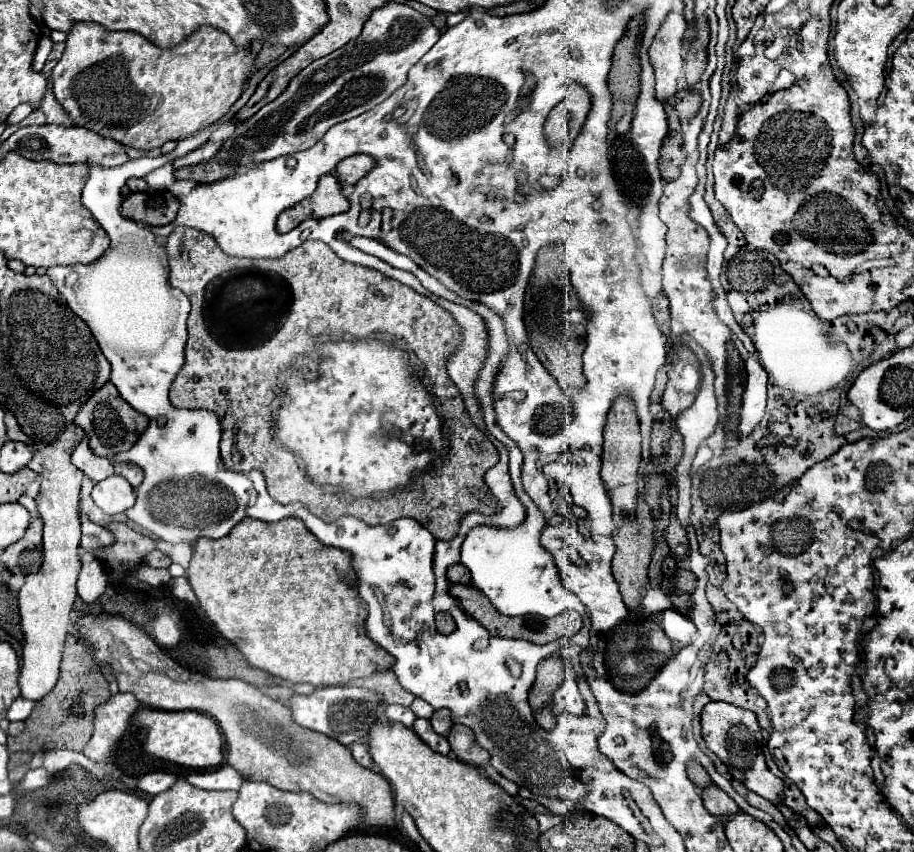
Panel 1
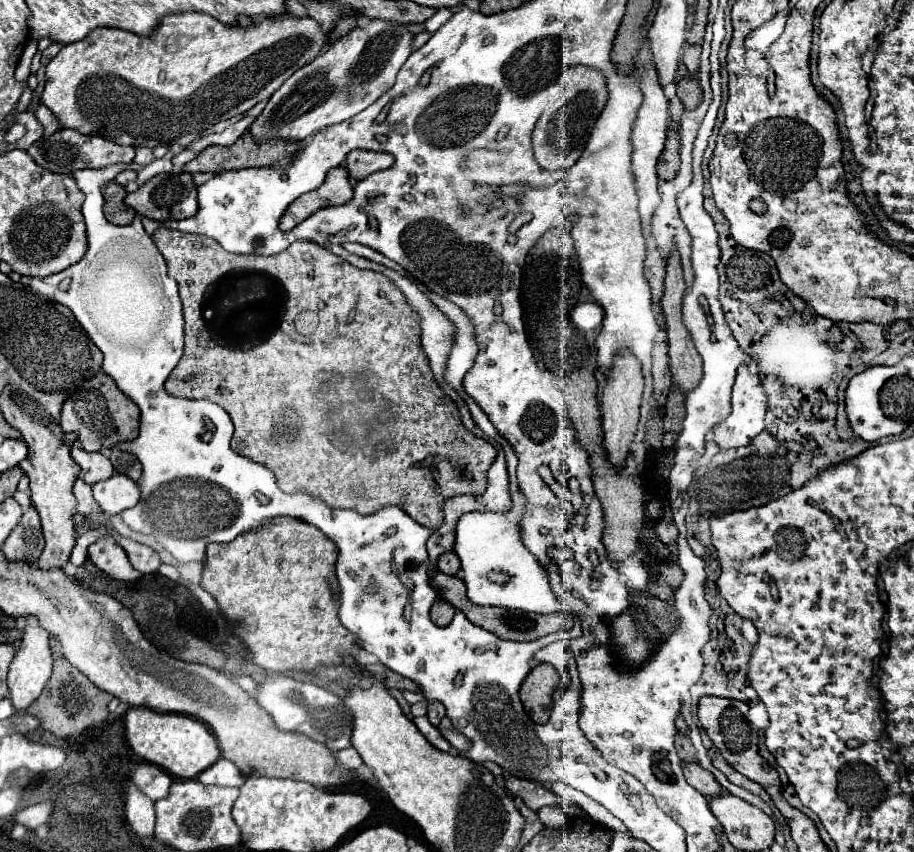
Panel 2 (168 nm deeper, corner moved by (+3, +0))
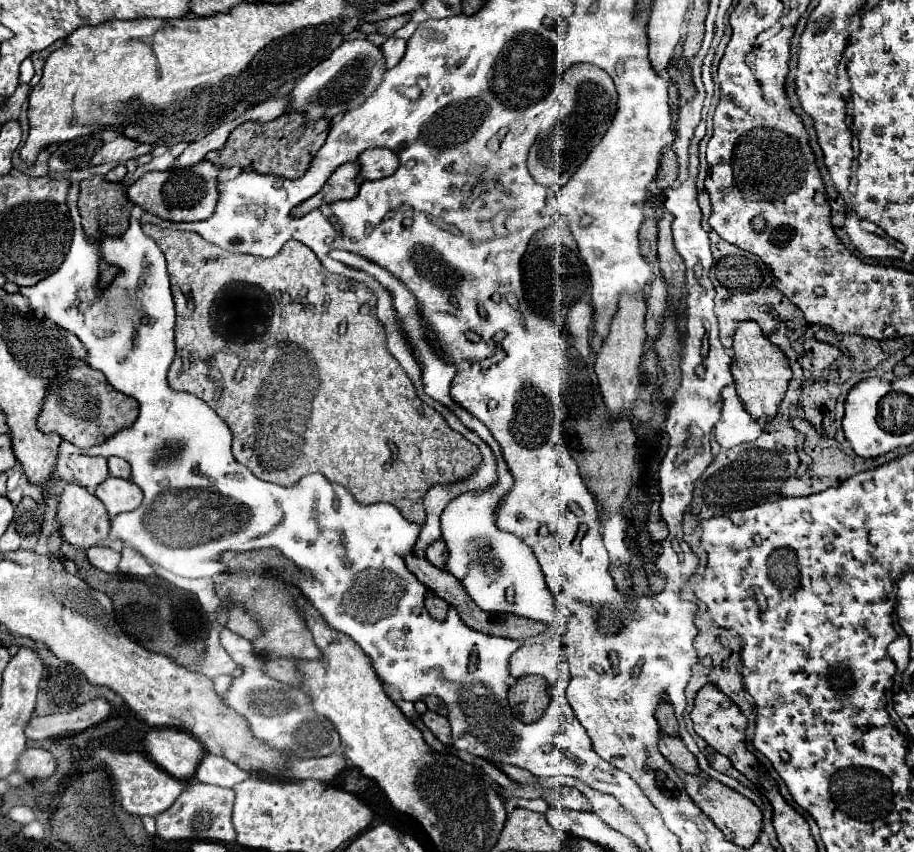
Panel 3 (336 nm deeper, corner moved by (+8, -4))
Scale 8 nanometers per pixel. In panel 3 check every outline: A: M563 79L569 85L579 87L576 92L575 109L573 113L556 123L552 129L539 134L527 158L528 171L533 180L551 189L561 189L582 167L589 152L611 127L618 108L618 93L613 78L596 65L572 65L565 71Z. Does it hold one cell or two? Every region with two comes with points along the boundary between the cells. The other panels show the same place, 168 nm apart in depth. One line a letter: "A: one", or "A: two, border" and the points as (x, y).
A: one

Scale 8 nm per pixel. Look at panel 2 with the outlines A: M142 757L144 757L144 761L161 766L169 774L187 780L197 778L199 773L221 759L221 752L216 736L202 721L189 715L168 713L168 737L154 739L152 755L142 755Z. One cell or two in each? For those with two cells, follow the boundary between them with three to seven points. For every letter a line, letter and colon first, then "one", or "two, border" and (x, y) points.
A: one

